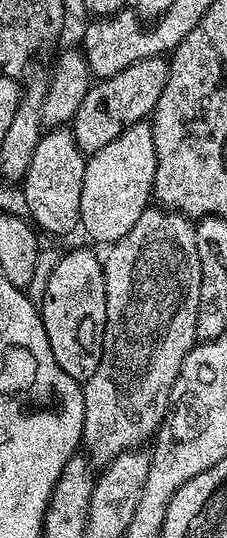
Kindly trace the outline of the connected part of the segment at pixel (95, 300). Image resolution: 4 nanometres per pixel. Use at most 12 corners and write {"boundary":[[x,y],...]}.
{"boundary":[[65,252],[38,306],[58,367],[85,382],[106,327],[104,262]]}

